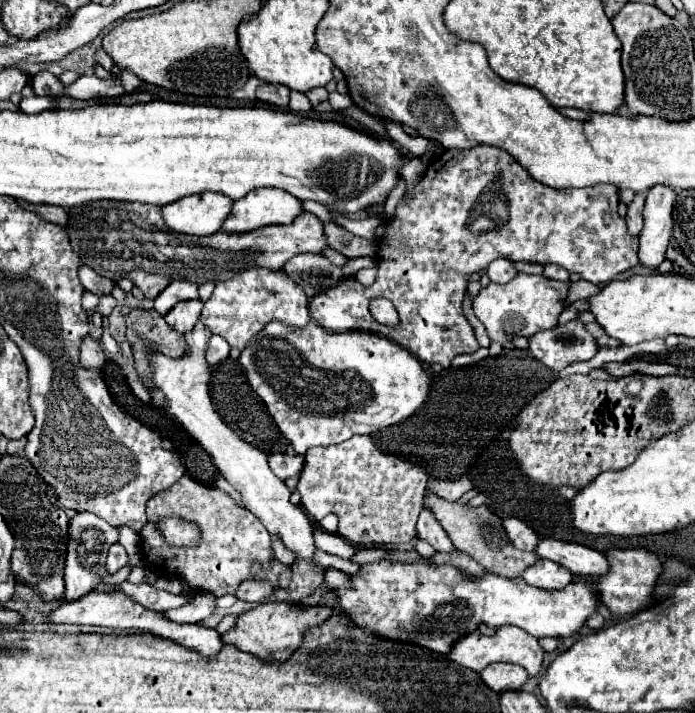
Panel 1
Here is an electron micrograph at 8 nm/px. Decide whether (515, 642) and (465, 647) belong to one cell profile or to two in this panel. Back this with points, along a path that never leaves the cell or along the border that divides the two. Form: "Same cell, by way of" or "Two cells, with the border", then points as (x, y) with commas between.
Same cell, by way of (514, 641)

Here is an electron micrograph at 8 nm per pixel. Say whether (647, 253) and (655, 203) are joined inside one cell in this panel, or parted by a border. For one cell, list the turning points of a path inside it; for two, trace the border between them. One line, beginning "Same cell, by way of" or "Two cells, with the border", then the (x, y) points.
Same cell, by way of (655, 228)

